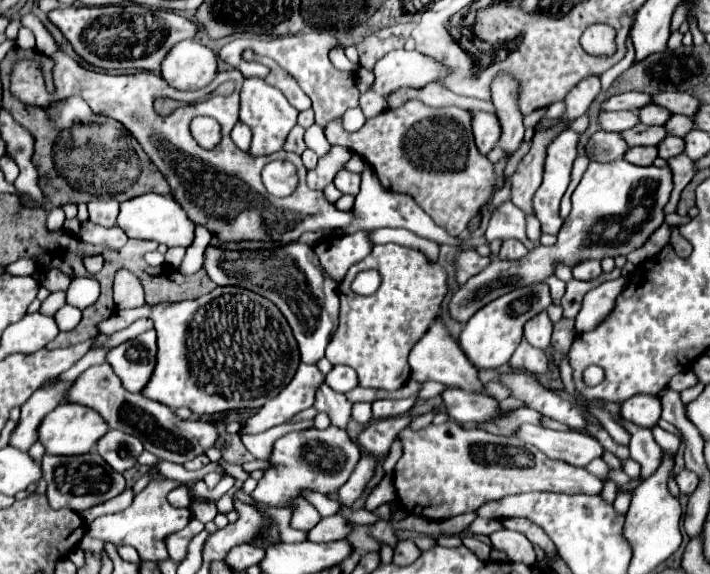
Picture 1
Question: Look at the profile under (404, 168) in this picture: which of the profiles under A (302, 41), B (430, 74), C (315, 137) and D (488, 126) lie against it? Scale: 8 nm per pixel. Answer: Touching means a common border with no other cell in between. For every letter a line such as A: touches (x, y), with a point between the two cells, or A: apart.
A: touches (332, 121)
B: touches (378, 114)
C: touches (327, 138)
D: touches (474, 138)

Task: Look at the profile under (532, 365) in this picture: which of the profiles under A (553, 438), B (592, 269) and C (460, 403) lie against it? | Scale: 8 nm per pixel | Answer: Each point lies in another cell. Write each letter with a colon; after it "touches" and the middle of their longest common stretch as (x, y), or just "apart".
A: apart
B: apart
C: apart

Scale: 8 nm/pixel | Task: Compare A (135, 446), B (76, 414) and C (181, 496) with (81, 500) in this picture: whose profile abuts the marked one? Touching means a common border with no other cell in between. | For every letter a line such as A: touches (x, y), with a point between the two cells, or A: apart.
A: touches (106, 462)
B: touches (69, 455)
C: apart

